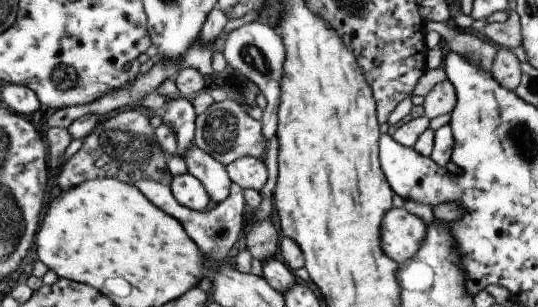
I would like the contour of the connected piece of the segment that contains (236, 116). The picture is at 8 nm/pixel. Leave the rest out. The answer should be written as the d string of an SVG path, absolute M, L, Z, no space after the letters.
M226 99L213 103L195 119L194 144L224 167L243 157L260 158L266 153L266 144L263 140L261 122L250 118L236 102Z

